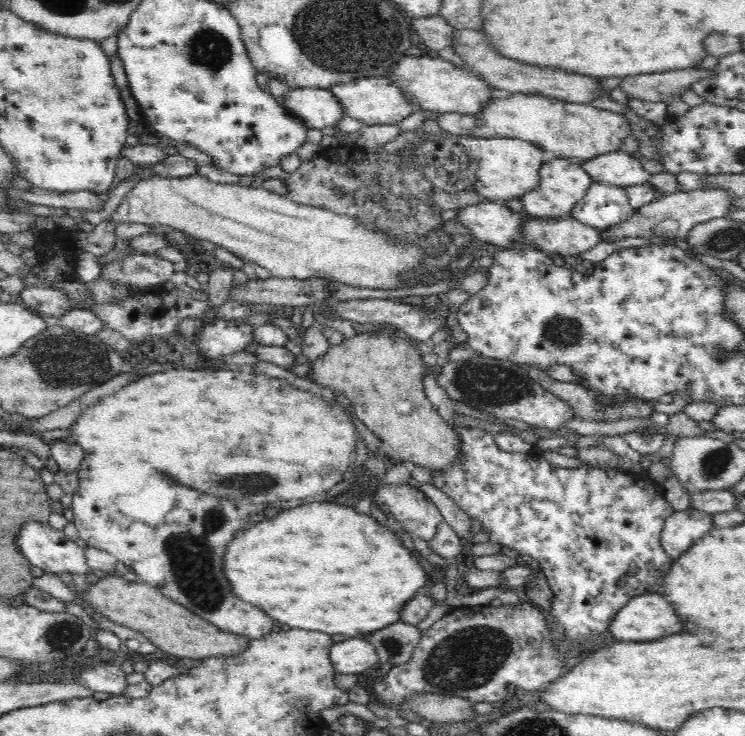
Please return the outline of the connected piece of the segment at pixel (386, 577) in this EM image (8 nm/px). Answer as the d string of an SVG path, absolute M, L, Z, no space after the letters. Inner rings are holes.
M338 504L298 506L276 518L264 520L242 536L238 534L228 548L226 574L242 600L260 606L272 618L291 628L359 639L399 623L403 617L402 608L428 582L428 572L394 530L378 524L368 514L360 514L356 508Z

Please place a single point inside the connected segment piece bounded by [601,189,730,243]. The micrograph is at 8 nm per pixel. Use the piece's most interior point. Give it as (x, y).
(673, 216)

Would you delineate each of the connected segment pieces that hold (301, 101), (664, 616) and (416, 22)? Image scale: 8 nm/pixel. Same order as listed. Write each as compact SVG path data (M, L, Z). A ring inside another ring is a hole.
M289 87L278 103L307 129L332 126L342 118L342 107L324 88Z
M661 593L641 594L631 598L609 621L607 636L611 641L639 643L672 636L682 630L674 612Z
M414 16L410 17L410 30L429 50L439 51L448 46L453 28L440 17Z

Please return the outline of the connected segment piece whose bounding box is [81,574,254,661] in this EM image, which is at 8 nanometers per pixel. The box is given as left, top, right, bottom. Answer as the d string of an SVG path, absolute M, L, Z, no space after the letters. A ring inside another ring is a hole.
M105 574L94 580L94 588L82 600L88 601L94 610L101 612L111 618L118 624L129 626L134 630L139 630L145 634L151 641L161 650L174 656L192 658L202 661L207 658L214 657L237 657L245 653L250 647L254 638L246 636L245 634L236 634L235 632L228 632L213 622L206 620L202 616L198 616L195 612L188 610L183 604L172 602L169 598L162 596L162 593L151 584L141 581L130 582L123 577L117 577L114 574Z

